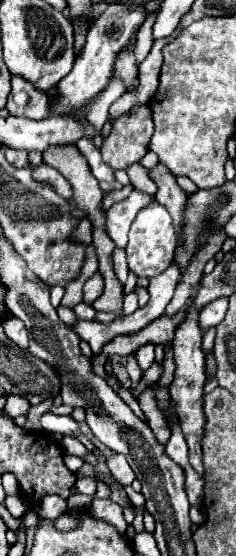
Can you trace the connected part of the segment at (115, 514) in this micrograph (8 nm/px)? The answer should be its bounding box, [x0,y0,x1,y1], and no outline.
[89,498,127,534]

